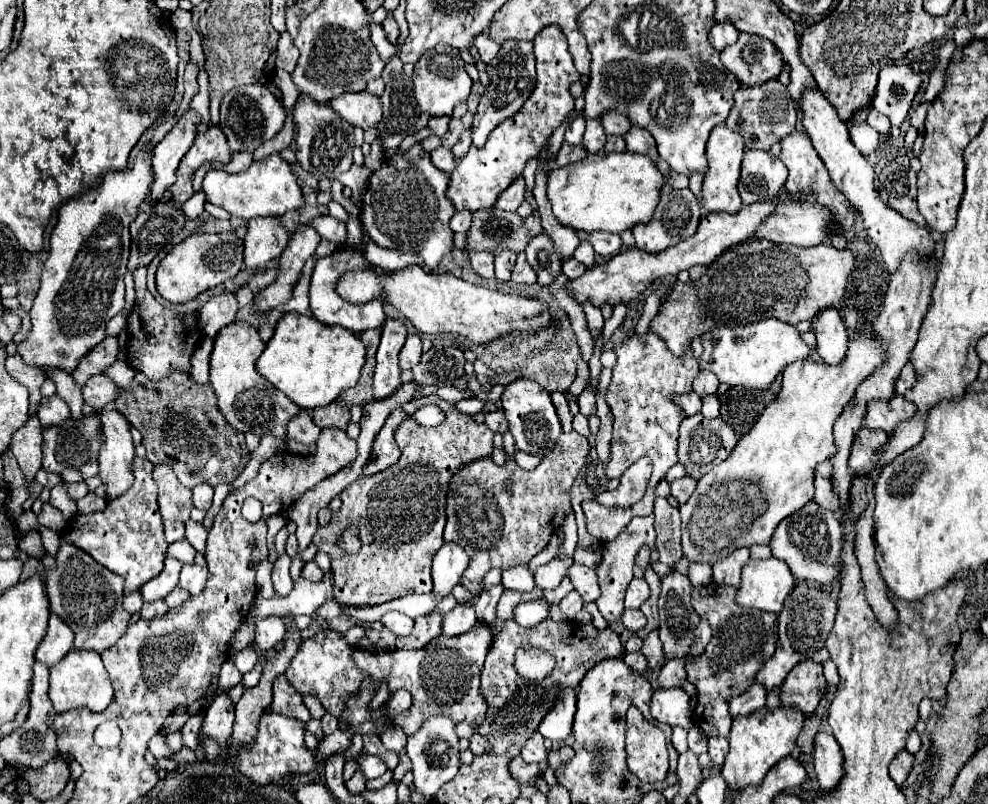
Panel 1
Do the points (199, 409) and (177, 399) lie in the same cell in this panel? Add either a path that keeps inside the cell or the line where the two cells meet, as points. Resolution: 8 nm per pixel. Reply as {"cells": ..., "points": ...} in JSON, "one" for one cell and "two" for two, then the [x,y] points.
{"cells":"one","points":[[186,411]]}

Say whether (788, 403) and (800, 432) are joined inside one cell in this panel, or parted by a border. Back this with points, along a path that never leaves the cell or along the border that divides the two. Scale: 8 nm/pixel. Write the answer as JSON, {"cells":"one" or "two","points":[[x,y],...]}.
{"cells":"one","points":[[800,419]]}

